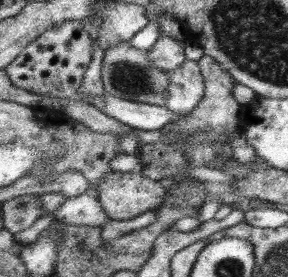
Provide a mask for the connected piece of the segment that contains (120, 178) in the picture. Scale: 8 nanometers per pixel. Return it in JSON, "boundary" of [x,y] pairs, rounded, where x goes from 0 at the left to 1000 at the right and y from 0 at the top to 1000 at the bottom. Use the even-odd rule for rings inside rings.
{"boundary":[[[396,617],[354,635],[333,718],[382,791],[455,791],[503,762],[542,762],[573,697],[552,653],[486,617]]]}

